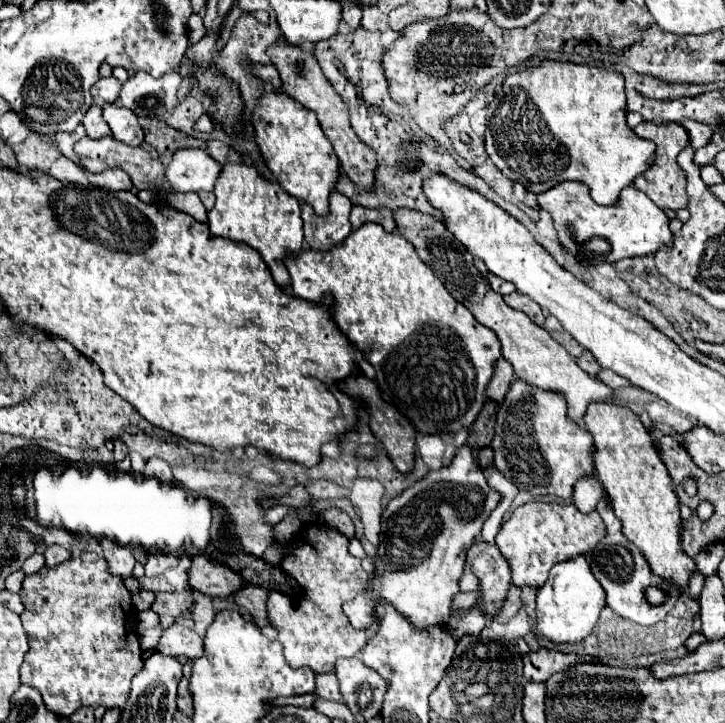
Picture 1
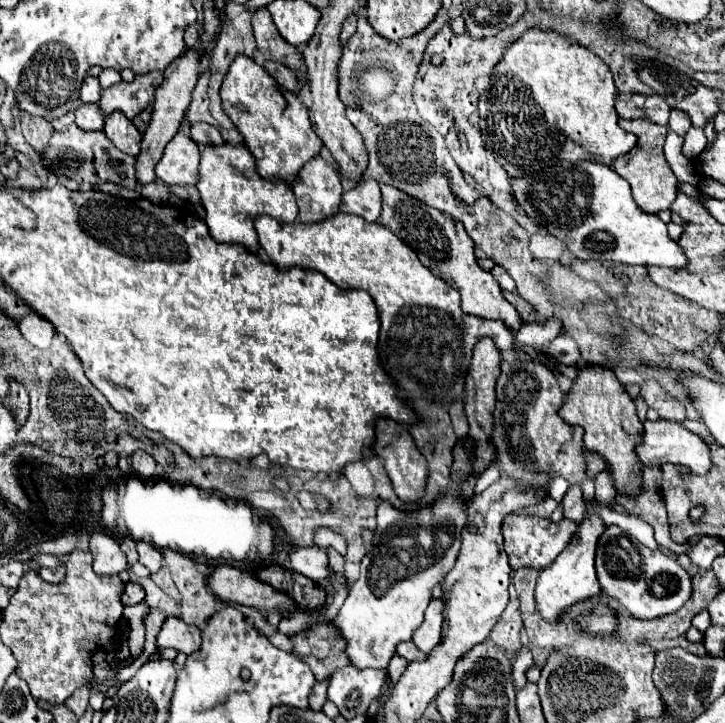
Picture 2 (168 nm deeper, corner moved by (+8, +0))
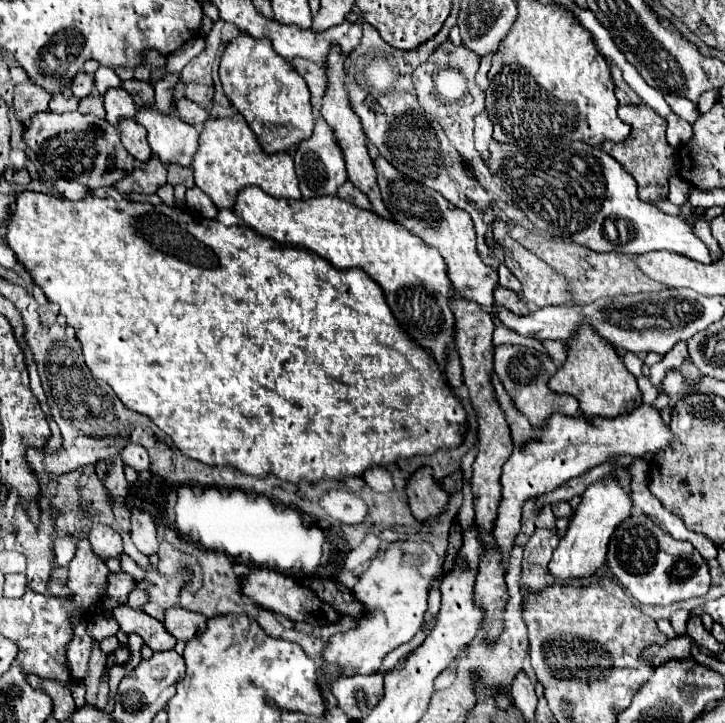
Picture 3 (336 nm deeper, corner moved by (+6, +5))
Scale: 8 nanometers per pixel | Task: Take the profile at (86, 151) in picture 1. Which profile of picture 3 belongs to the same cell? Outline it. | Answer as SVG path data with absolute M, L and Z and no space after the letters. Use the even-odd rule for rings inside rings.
M43 112L31 120L31 126L23 136L51 178L75 180L85 184L89 190L115 186L123 174L131 174L135 168L135 158L123 148L117 128L97 116L85 116L79 112Z

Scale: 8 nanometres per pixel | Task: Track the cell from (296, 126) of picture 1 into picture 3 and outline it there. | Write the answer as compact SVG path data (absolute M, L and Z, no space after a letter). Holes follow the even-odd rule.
M239 32L239 36L233 38L223 52L219 78L225 96L247 120L265 154L293 152L301 142L309 140L315 128L315 116L307 84L287 60L273 52L269 40L253 40L251 36Z

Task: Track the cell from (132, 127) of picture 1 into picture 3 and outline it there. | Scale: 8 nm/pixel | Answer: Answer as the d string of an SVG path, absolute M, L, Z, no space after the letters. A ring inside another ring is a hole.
M123 118L117 128L121 132L121 142L129 150L129 154L133 154L139 162L145 162L151 156L151 148L147 144L147 132L145 132L145 128L141 128L131 118Z

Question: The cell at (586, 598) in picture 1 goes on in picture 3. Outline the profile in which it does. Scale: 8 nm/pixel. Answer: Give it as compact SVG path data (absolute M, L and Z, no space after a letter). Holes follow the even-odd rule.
M623 468L619 472L619 482L605 480L601 484L591 484L583 494L581 494L581 504L571 516L569 528L563 534L559 546L553 552L553 558L549 562L549 574L555 576L557 580L573 580L573 578L593 578L599 568L605 566L605 554L607 554L607 544L617 528L629 512L631 512L631 500L629 500L629 476L625 474Z

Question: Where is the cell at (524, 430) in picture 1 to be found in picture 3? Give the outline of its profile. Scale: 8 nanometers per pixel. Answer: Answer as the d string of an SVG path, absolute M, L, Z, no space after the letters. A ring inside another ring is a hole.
M497 346L495 348L495 372L511 396L515 408L529 420L533 428L543 428L553 412L561 412L565 416L579 416L579 404L571 396L557 396L547 388L549 378L557 372L557 366L547 354L539 354L533 348L525 346Z

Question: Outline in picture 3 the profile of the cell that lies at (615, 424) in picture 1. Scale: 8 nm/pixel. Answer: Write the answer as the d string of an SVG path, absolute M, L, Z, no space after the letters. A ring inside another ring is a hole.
M581 328L581 332L577 332L567 348L567 360L563 368L559 368L557 374L549 380L549 388L557 394L575 396L579 400L581 414L587 420L593 420L595 416L613 418L641 406L637 378L625 368L623 360L615 354L615 348L599 340L599 336L591 328Z

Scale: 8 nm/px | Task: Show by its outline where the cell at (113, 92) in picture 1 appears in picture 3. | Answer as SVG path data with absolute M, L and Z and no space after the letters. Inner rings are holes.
M79 72L79 74L75 76L73 84L71 84L71 92L73 92L73 96L77 96L77 98L89 96L89 94L93 92L93 88L95 88L93 76L87 74L87 72Z

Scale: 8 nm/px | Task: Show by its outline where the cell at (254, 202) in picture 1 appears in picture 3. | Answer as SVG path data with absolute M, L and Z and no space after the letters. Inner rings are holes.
M239 114L223 120L209 118L199 134L199 148L193 158L195 186L199 186L217 206L217 210L233 210L237 194L247 186L257 186L273 198L301 198L291 154L265 154Z

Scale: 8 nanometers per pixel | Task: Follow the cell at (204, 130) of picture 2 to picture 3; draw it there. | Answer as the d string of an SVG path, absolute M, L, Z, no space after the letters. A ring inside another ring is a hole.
M185 96L177 98L177 114L179 114L179 118L181 118L183 122L195 126L197 130L201 130L201 126L203 126L203 124L207 122L207 118L209 118L209 114L207 114L201 106L197 106L195 102L187 100Z

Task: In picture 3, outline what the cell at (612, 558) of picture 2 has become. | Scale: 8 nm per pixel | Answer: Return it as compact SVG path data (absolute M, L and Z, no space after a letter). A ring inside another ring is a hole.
M633 514L615 528L609 540L607 566L621 586L641 604L669 606L681 600L701 598L709 590L709 566L701 554L691 544L673 540L645 514Z

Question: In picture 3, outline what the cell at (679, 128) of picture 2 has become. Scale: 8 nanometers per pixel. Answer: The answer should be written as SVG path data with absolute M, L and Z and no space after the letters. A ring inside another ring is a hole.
M665 96L665 100L667 100L667 104L671 106L671 110L673 110L679 118L683 118L683 120L687 120L687 122L691 122L691 124L693 124L693 120L699 118L697 106L695 106L695 104L689 104L689 100L685 100L685 98L681 98L681 96Z

